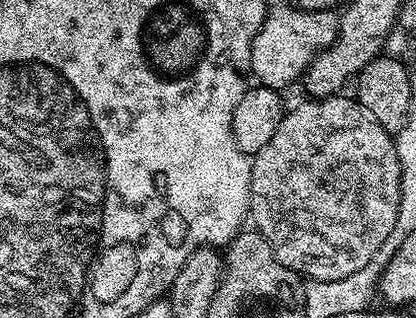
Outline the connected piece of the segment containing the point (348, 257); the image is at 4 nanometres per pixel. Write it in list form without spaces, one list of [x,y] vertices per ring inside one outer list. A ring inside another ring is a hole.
[[[346,94],[337,96],[323,96],[321,98],[306,98],[303,99],[303,104],[298,104],[294,109],[287,111],[282,117],[280,126],[276,130],[276,134],[272,134],[272,138],[268,141],[268,146],[264,146],[264,150],[253,153],[252,163],[250,166],[250,214],[249,219],[252,221],[256,231],[271,244],[272,250],[275,251],[276,258],[280,262],[284,262],[284,266],[288,266],[293,272],[306,280],[339,280],[340,278],[348,278],[348,274],[356,274],[356,270],[362,269],[370,259],[376,255],[376,250],[380,250],[380,246],[384,246],[384,238],[388,238],[389,232],[392,231],[392,226],[396,226],[396,214],[400,210],[400,161],[396,154],[396,146],[394,145],[394,136],[384,130],[381,122],[373,116],[364,105],[359,104],[357,99],[346,97]]]

